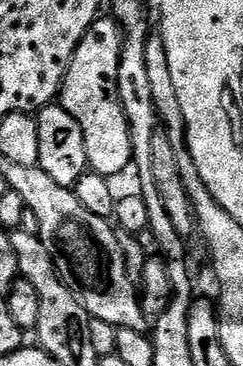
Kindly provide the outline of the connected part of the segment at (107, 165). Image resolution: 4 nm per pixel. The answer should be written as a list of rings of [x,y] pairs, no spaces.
[[[113,18],[95,20],[69,62],[61,89],[61,107],[77,118],[77,126],[85,134],[88,169],[108,178],[116,178],[132,167],[129,126],[117,94],[117,66],[121,66],[122,49],[123,30],[119,23]]]

